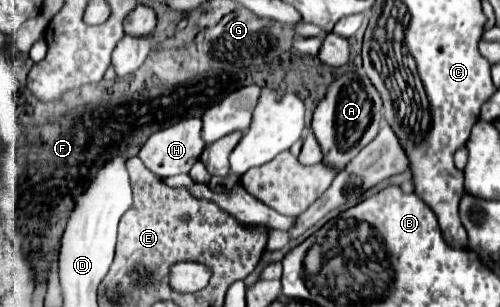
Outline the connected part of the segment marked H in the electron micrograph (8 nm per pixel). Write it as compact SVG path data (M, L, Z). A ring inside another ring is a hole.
M185 118L157 134L153 134L145 146L139 152L139 158L143 160L143 164L159 174L161 178L169 178L175 174L187 174L191 170L191 166L199 160L201 152L203 152L205 144L201 142L201 120L199 118Z

